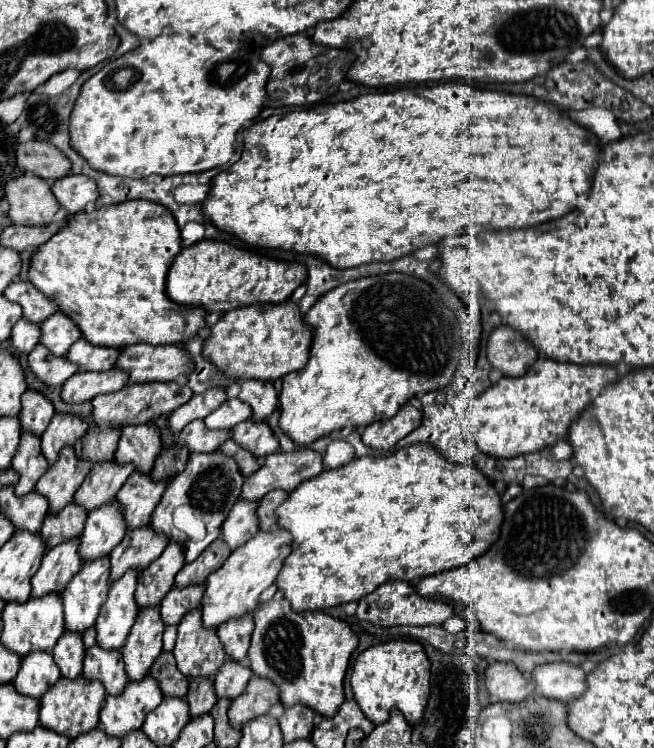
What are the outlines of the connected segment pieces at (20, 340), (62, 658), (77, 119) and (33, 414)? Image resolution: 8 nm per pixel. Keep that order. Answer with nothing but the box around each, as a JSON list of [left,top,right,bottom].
[[12,318,40,354],[52,630,84,678],[70,34,270,178],[20,390,54,434]]

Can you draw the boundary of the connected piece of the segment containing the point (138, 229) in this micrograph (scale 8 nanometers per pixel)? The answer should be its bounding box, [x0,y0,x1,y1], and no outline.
[30,202,208,346]

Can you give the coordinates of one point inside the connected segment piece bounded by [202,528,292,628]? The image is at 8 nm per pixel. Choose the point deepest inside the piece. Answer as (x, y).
(232, 591)

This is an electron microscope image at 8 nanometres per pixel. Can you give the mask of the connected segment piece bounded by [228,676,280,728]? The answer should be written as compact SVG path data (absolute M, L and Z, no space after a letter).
M252 676L244 694L234 698L230 704L228 710L230 724L234 728L242 728L244 722L252 720L254 716L266 714L278 700L280 700L280 690L276 688L274 682L270 682L268 678Z

